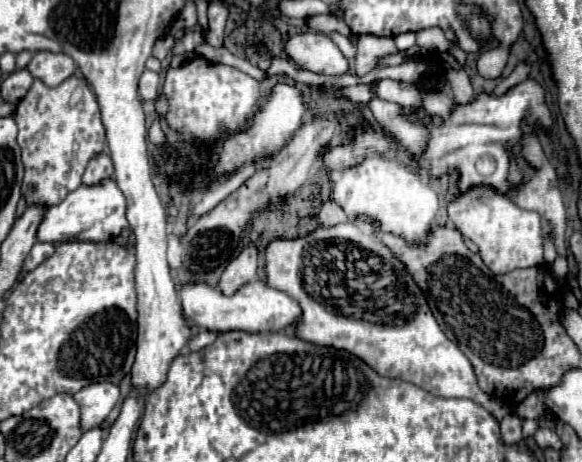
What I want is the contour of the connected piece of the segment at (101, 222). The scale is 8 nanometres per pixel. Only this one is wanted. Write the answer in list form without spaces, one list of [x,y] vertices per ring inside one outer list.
[[[103,180],[97,186],[79,186],[77,190],[69,192],[61,204],[47,208],[37,228],[37,242],[107,242],[115,240],[123,228],[127,228],[123,192],[113,180]]]

